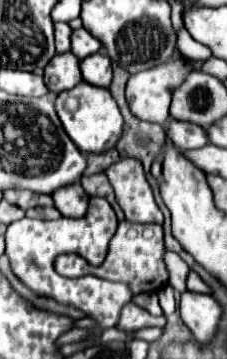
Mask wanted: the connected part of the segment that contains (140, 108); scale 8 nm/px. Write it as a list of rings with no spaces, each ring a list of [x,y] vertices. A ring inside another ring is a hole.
[[[171,57],[169,61],[163,61],[161,65],[155,65],[153,69],[145,69],[141,73],[131,75],[127,81],[127,103],[131,107],[131,113],[135,117],[141,117],[143,121],[153,121],[153,123],[163,125],[171,117],[169,103],[173,97],[173,89],[177,89],[191,71],[193,71],[193,67],[189,61]]]

